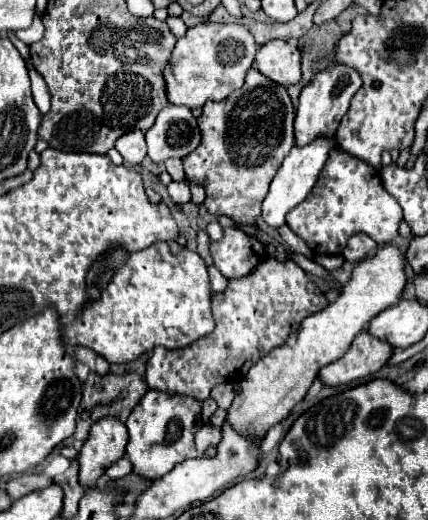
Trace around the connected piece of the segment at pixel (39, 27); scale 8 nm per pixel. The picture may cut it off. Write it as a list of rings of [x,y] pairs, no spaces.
[[[34,16],[34,22],[32,22],[28,28],[18,30],[16,36],[18,36],[24,44],[28,44],[28,46],[34,44],[34,42],[38,42],[38,40],[44,36],[44,24],[42,24],[40,16]]]

